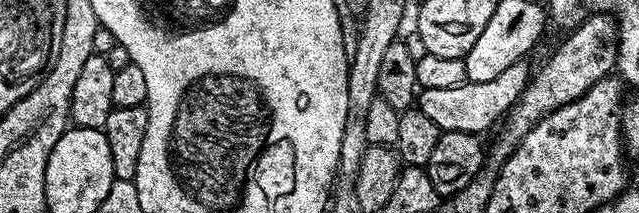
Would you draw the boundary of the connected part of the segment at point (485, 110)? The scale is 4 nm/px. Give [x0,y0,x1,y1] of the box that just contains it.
[416,60,532,134]

